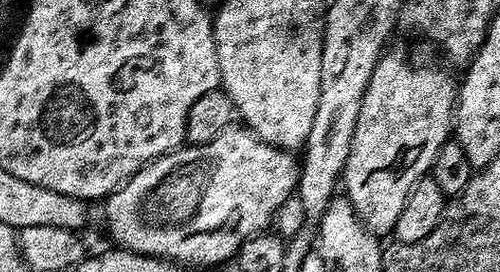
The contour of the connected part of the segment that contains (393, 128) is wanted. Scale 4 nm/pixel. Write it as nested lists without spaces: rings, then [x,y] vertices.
[[[385,51],[380,57],[378,66],[374,66],[374,74],[370,78],[370,86],[366,86],[366,94],[362,98],[362,110],[358,110],[358,126],[354,126],[354,142],[350,142],[350,158],[346,158],[346,166],[342,173],[342,188],[349,202],[354,206],[358,218],[378,238],[391,237],[396,230],[398,214],[402,214],[402,206],[406,206],[406,198],[411,194],[412,187],[424,176],[429,175],[438,150],[450,139],[454,132],[454,113],[458,103],[458,84],[451,80],[440,68],[427,64],[424,60],[411,60],[404,52]]]

